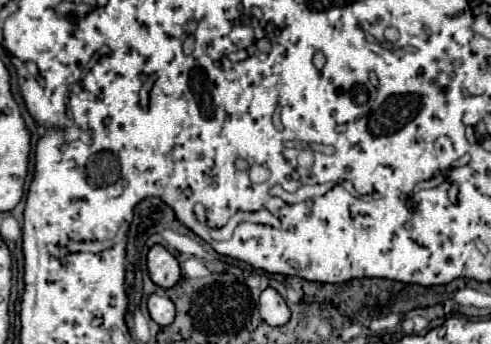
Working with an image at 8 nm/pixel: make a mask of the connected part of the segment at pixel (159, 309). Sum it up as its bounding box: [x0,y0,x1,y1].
[147,295,175,325]

